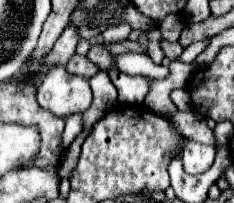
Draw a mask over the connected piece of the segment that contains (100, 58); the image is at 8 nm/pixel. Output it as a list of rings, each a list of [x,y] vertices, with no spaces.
[[[93,44],[93,46],[91,46],[91,50],[89,50],[87,58],[89,58],[89,60],[91,60],[99,70],[103,70],[103,72],[107,72],[107,70],[109,70],[109,66],[113,64],[111,54],[109,54],[103,46],[99,46],[99,44]]]

